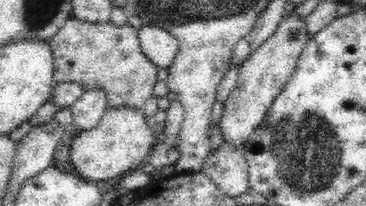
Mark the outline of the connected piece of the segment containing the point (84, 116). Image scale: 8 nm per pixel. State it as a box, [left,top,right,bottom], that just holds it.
[71,88,108,131]

